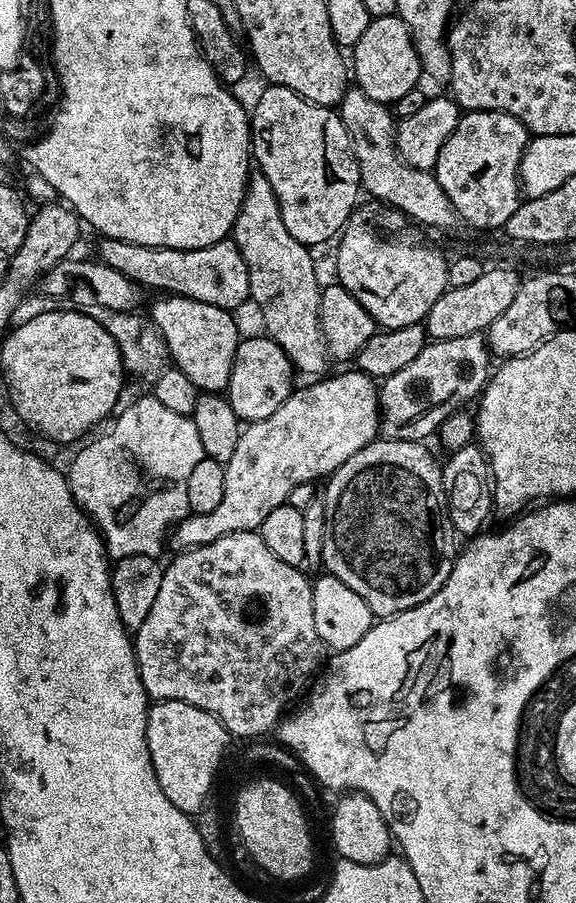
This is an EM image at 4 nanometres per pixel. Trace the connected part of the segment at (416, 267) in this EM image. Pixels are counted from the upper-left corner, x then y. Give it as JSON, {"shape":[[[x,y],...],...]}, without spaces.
{"shape":[[[361,214],[353,215],[339,237],[335,279],[374,318],[381,329],[402,328],[421,323],[430,306],[448,287],[448,260],[436,248],[427,248],[412,232],[401,236],[379,236]]]}

